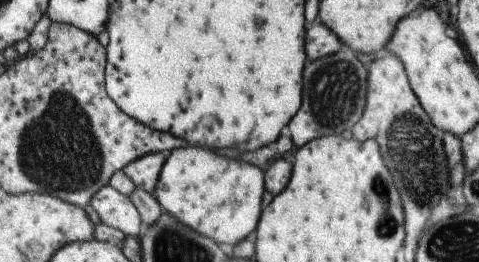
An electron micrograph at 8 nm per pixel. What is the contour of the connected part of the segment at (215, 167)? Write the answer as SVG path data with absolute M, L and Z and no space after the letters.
M197 146L174 150L167 157L155 190L163 212L217 244L235 246L257 230L265 194L265 174L257 166L223 158Z

